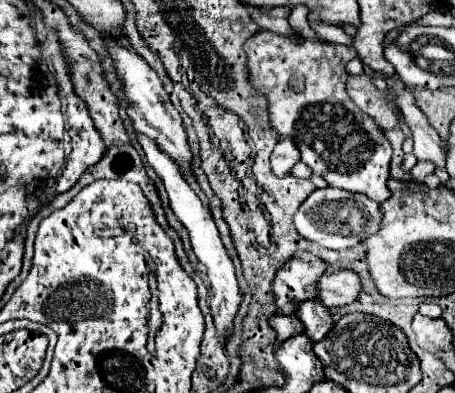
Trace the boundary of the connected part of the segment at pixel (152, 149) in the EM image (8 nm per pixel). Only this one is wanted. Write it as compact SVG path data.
M136 132L136 140L140 142L140 146L142 146L144 154L146 154L148 164L156 170L156 174L164 182L164 188L166 188L166 194L168 194L168 200L170 200L170 208L176 214L176 218L180 220L180 224L188 230L190 242L192 242L192 250L194 250L198 262L206 268L206 276L210 280L210 290L214 294L212 300L210 300L210 310L212 310L212 318L214 318L214 324L216 324L216 332L222 334L224 338L228 338L230 332L232 332L232 318L234 318L234 314L238 310L242 294L240 294L240 288L238 288L238 282L236 282L236 276L234 276L232 260L226 254L226 248L224 248L224 244L222 244L222 240L218 236L218 228L214 224L214 218L212 218L210 210L204 208L202 200L192 190L188 180L184 178L180 166L176 166L176 162L172 162L172 158L168 158L168 154L164 154L156 146L156 140L148 138L142 132Z

